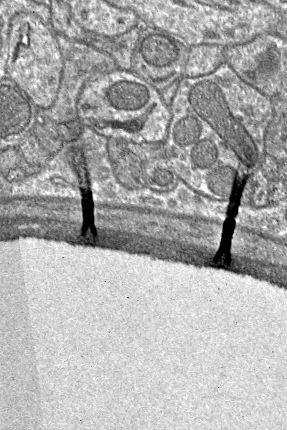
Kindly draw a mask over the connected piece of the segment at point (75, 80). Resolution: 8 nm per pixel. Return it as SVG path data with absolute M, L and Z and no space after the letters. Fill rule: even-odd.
M56 34L56 41L62 55L60 85L52 105L38 109L38 119L48 119L58 125L77 120L77 101L84 84L94 76L116 70L117 65L110 54L101 52L84 41L72 40L61 34Z

